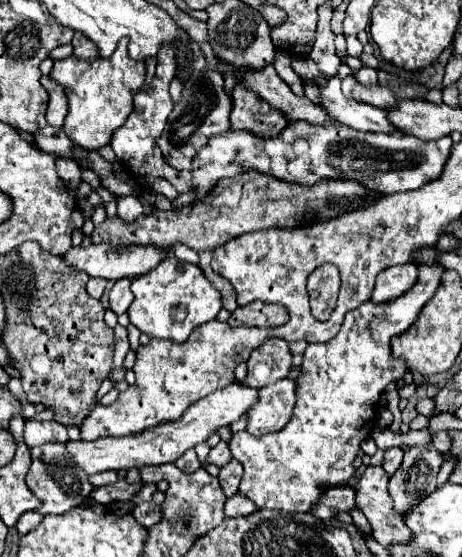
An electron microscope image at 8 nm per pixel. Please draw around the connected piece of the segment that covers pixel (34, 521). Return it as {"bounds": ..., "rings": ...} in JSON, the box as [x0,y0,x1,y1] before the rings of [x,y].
{"bounds":[17,511,43,535],"rings":[[[27,511],[27,513],[23,513],[21,517],[19,517],[19,521],[17,521],[17,531],[19,531],[19,535],[25,535],[25,533],[29,533],[31,529],[35,529],[39,523],[41,523],[41,519],[43,519],[43,515],[39,513],[39,511]]]}

